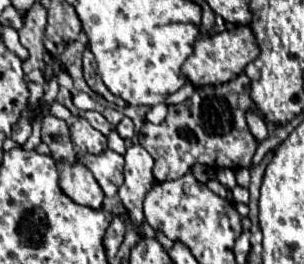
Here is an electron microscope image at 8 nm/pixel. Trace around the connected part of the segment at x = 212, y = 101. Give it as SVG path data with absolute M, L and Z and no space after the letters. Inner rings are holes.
M239 74L235 80L221 86L197 88L183 104L169 106L169 114L163 124L145 122L139 132L139 144L155 160L155 180L177 180L189 172L191 164L205 164L217 168L251 168L253 154L259 148L259 140L251 134L245 122L245 110L255 110L249 100L249 78Z

